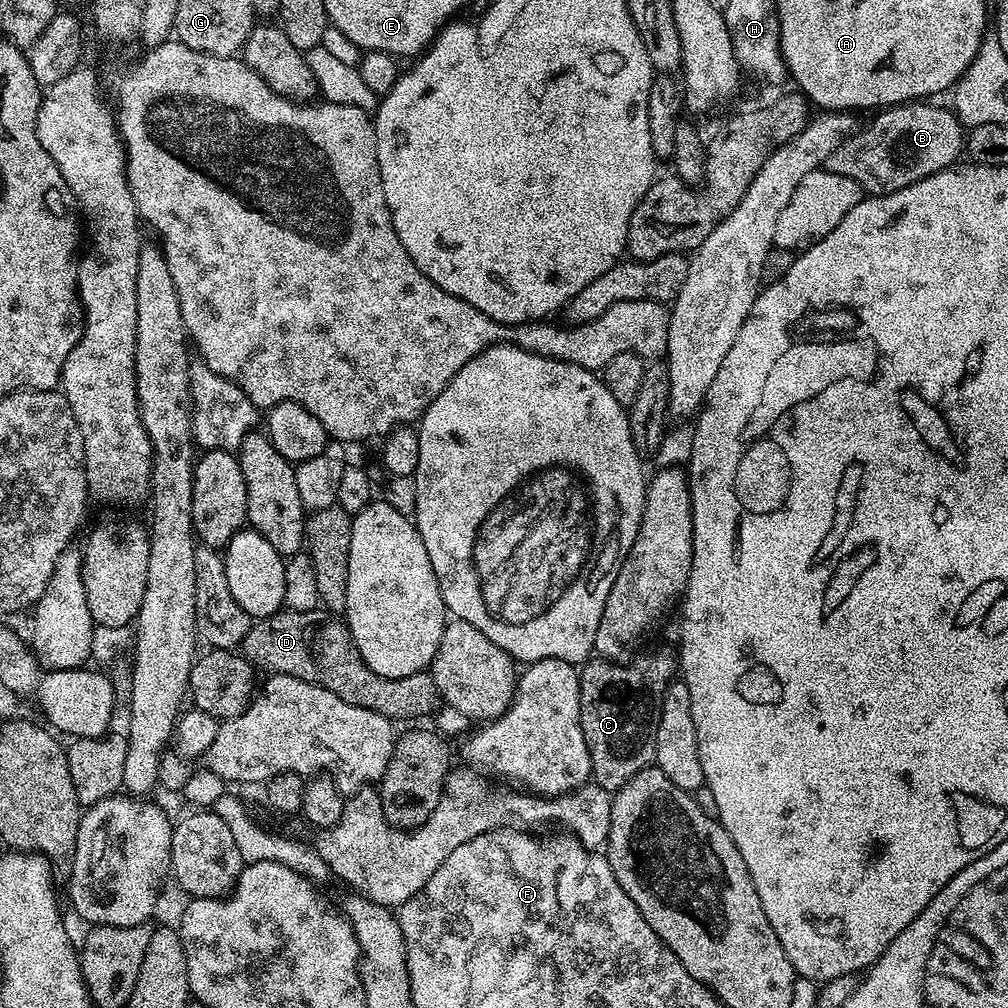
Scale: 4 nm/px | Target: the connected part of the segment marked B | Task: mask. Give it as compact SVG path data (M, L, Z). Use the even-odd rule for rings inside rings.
M909 102L877 111L868 125L861 127L852 136L830 154L826 165L834 174L846 174L846 178L854 178L864 188L865 193L874 196L894 194L930 174L940 172L944 168L953 167L961 159L965 151L966 128L956 117L951 107L939 108L936 102Z

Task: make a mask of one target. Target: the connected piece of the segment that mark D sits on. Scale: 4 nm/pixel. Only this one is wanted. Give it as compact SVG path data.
M319 607L301 612L281 610L267 616L265 620L256 620L252 629L246 634L242 655L261 673L264 671L264 674L302 678L314 686L330 690L330 694L338 694L338 698L342 698L342 702L350 702L350 706L362 706L366 710L374 710L374 714L382 714L393 722L399 720L416 722L419 721L416 720L419 716L431 717L441 703L440 692L427 671L406 674L406 678L382 678L382 674L374 674L374 670L366 666L362 654L358 654L358 646L350 634L347 623L339 615L321 610Z

